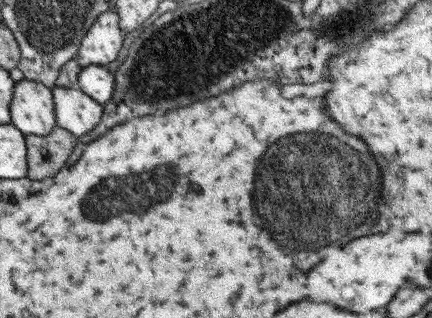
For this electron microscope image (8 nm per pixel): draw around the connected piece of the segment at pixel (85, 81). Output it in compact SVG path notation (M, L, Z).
M93 65L80 70L78 89L100 104L106 104L113 97L114 85L114 76L106 66Z

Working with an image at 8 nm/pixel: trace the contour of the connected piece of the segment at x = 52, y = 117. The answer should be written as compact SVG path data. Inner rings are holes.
M27 79L13 86L10 122L25 135L50 134L57 126L52 89Z

